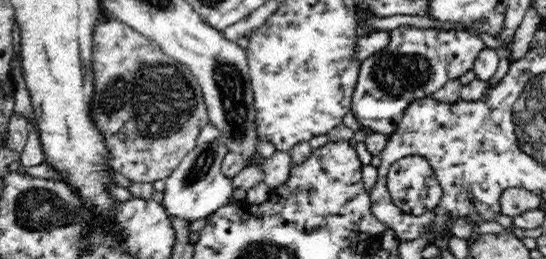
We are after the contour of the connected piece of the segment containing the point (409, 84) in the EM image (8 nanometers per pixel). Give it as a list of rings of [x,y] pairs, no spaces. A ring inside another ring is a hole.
[[[407,25],[392,29],[388,44],[361,62],[351,112],[363,127],[391,135],[411,102],[432,96],[447,81],[459,79],[470,69],[477,70],[476,57],[485,47],[481,37],[468,30],[420,29]]]

